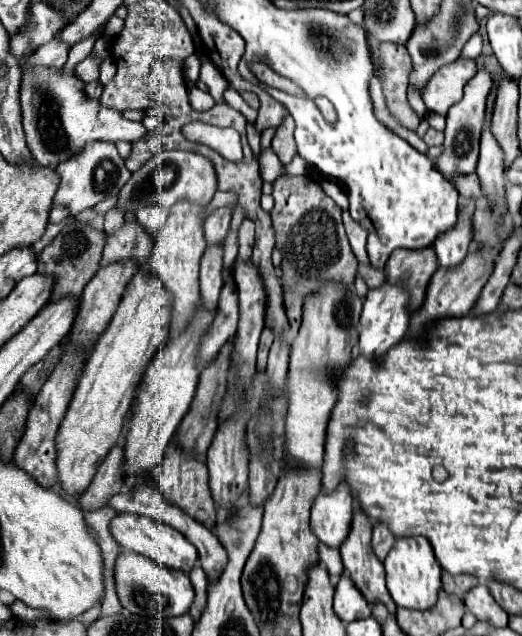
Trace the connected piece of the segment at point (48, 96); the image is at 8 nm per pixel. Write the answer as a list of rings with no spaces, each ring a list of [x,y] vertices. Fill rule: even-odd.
[[[36,69],[22,77],[20,87],[22,125],[28,147],[34,159],[48,169],[56,169],[60,163],[78,155],[92,141],[140,141],[148,135],[148,129],[140,121],[128,121],[116,109],[100,107],[84,95],[84,81],[68,77],[56,69]]]

